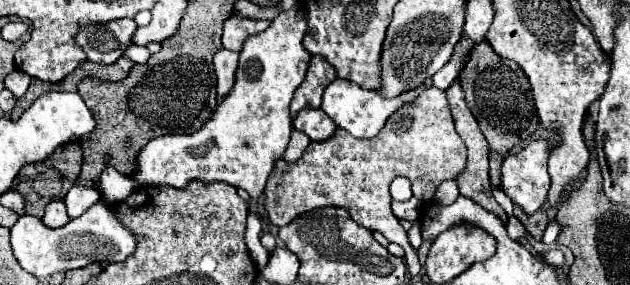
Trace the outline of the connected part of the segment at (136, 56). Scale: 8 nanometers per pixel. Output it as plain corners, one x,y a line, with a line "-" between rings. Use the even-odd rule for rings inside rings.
136,44
128,46
128,50
124,50
124,56
130,58
132,62
138,62
138,64
144,64
148,58
150,58
150,52
146,48
140,48

